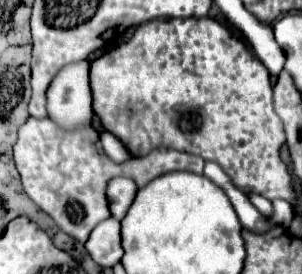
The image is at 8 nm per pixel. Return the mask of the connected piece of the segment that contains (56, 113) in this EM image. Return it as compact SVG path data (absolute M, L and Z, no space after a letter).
M78 62L62 68L48 88L48 116L62 128L72 130L92 122L92 94L89 81L89 62Z

